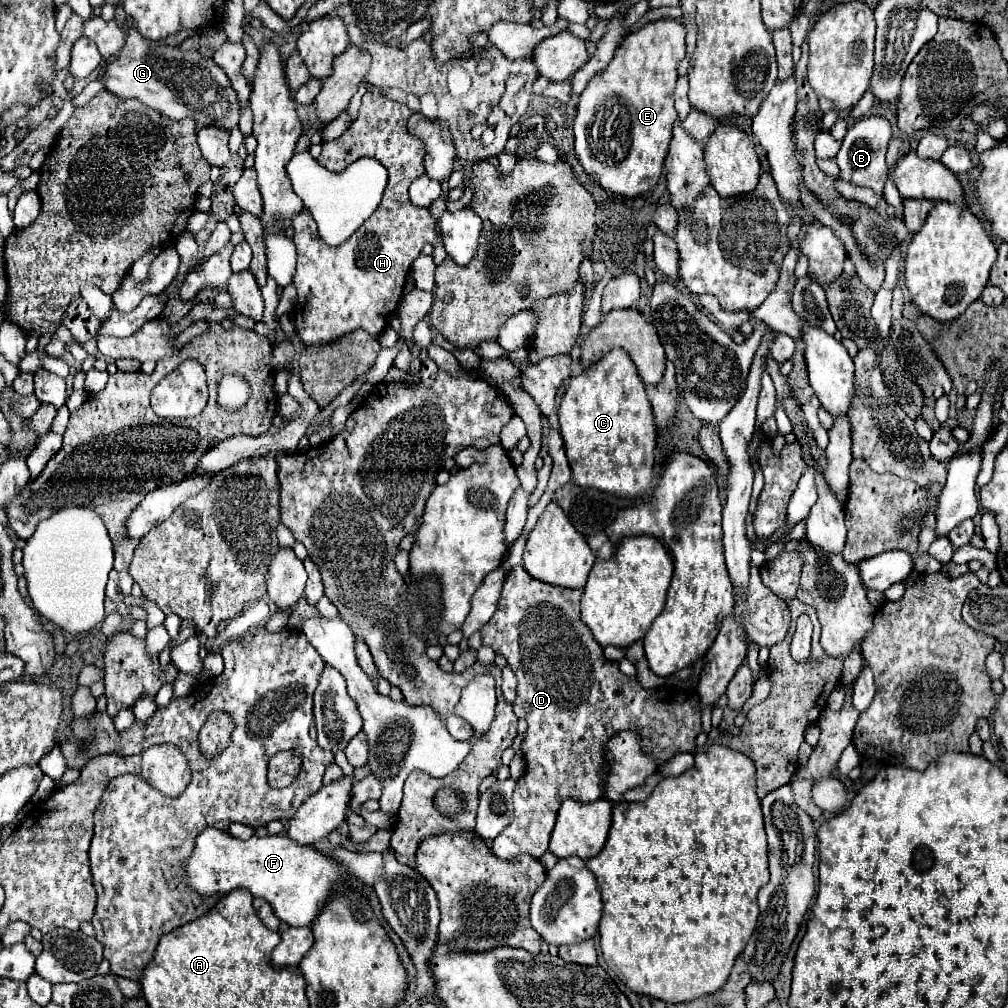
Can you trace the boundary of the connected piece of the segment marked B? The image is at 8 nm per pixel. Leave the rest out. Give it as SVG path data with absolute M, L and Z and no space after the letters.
M868 116L858 120L844 136L842 140L842 148L836 156L836 162L840 166L840 180L852 182L856 186L864 186L864 188L872 188L874 192L882 194L884 182L888 178L888 166L886 166L886 146L888 140L892 136L892 128L890 122L884 116Z

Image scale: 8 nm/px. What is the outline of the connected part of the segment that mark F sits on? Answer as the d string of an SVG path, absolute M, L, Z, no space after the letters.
M206 828L198 834L190 858L182 864L182 882L200 896L228 894L236 888L246 888L254 898L264 898L274 914L290 926L310 926L338 882L352 884L366 894L360 882L312 846L300 846L288 840L288 836L252 836L242 842L216 828Z

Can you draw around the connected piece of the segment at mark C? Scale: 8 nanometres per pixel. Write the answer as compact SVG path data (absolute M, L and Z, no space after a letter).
M614 348L590 370L570 378L558 406L558 420L576 484L620 498L638 498L650 488L656 466L658 430L644 382L624 350Z

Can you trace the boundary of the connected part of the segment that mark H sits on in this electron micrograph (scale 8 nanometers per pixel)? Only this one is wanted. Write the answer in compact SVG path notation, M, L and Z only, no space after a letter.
M366 92L352 126L338 140L322 144L318 164L326 170L342 172L354 160L368 156L376 158L388 170L390 180L380 208L376 208L348 242L336 248L320 240L316 222L308 212L302 212L292 222L294 246L298 252L298 266L292 282L298 298L292 316L296 336L306 346L332 342L356 328L380 336L400 304L412 262L418 258L424 244L436 242L436 222L428 208L414 206L408 196L408 186L424 172L424 144L408 134L408 118L410 110L406 106L388 100L380 92Z

